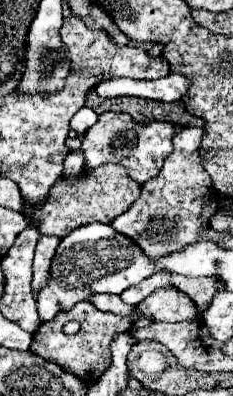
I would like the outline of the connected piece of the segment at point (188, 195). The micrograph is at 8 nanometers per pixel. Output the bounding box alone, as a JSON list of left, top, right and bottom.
[113,128,213,258]

